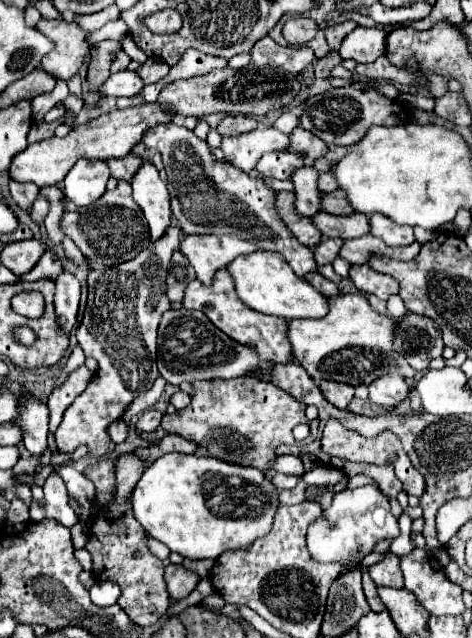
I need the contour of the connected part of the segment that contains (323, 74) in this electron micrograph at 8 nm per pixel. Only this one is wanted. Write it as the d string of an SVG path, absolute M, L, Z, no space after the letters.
M319 59L317 65L315 65L315 77L317 79L327 79L329 73L331 73L331 69L335 65L339 65L339 63L341 63L341 59Z

